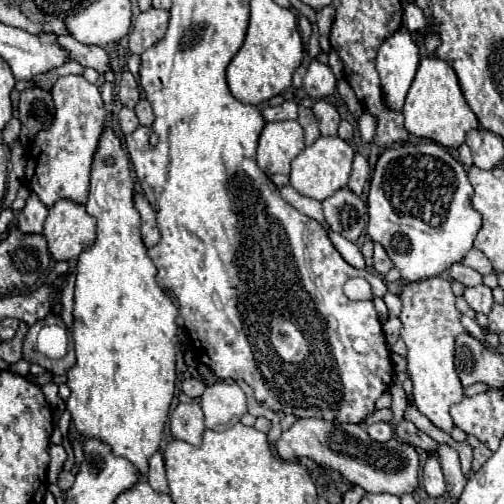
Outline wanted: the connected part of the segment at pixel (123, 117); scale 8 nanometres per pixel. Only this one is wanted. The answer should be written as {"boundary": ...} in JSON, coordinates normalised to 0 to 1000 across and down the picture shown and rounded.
{"boundary":[[[244,210],[244,218],[236,222],[236,246],[240,246],[240,258],[244,258],[248,266],[260,266],[260,262],[276,250],[276,234],[272,234],[268,218]]]}

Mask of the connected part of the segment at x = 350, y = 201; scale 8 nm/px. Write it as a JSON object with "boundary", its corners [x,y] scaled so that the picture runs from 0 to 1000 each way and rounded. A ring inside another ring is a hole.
{"boundary":[[[677,373],[661,389],[645,393],[637,405],[657,456],[681,464],[696,480],[708,480],[708,472],[724,456],[724,401],[692,373]]]}

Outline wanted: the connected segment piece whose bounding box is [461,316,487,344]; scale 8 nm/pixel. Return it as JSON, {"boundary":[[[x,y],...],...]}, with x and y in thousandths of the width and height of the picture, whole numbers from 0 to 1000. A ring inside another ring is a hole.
{"boundary":[[[915,627],[915,643],[919,643],[919,651],[923,651],[927,663],[935,663],[935,667],[946,671],[950,679],[966,683],[966,679],[962,679],[962,659],[958,659],[958,651],[954,651],[938,631],[931,631],[931,627]]]}

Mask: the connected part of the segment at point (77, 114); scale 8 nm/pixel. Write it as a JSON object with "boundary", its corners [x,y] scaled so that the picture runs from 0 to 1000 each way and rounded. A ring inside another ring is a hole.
{"boundary":[[[125,151],[109,163],[101,187],[109,202],[109,242],[93,262],[77,262],[58,294],[50,369],[69,381],[93,413],[101,413],[117,397],[169,405],[177,389],[181,317],[208,250],[200,183],[165,151]]]}

